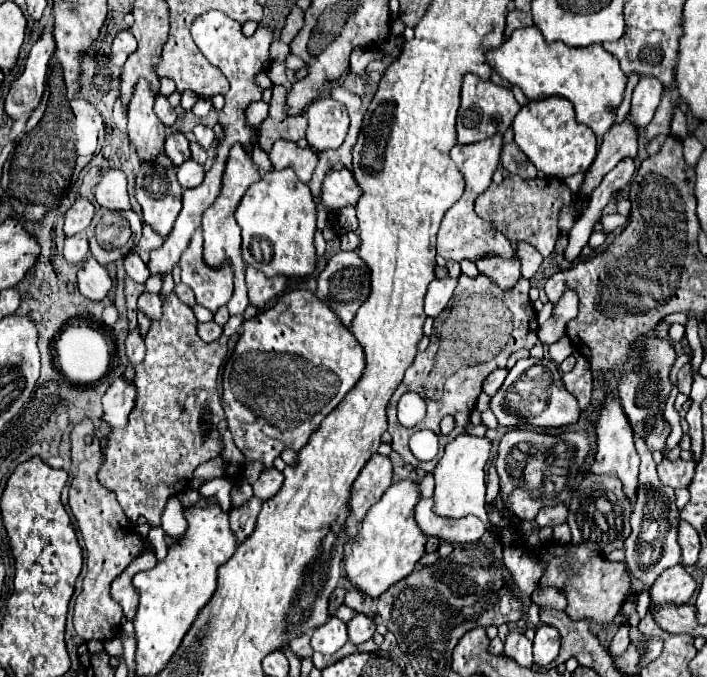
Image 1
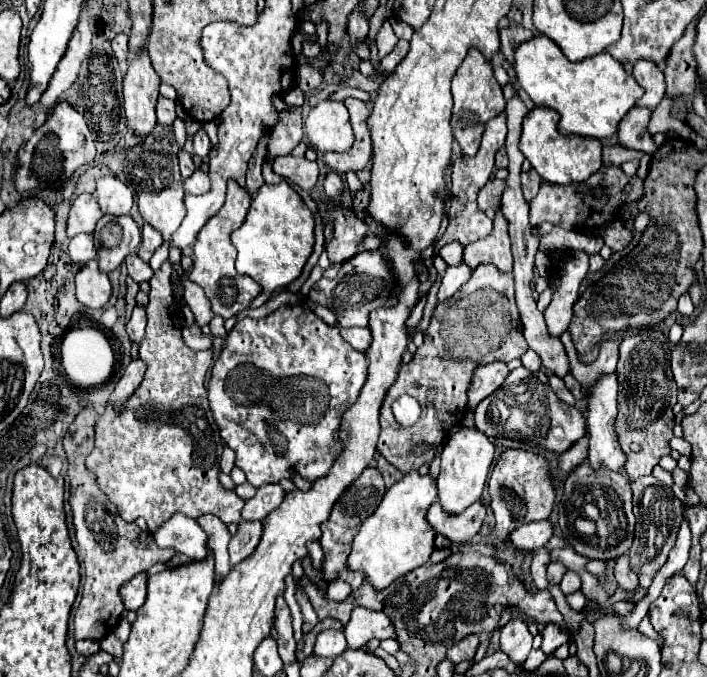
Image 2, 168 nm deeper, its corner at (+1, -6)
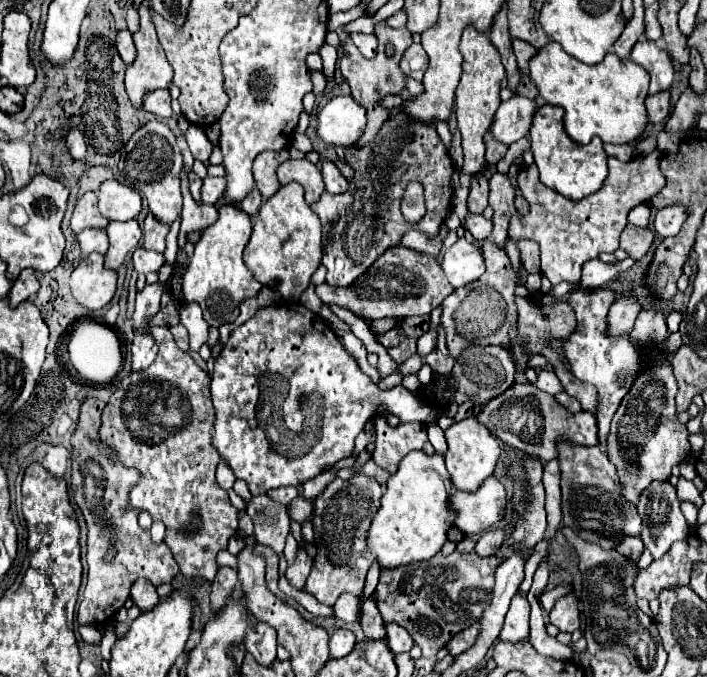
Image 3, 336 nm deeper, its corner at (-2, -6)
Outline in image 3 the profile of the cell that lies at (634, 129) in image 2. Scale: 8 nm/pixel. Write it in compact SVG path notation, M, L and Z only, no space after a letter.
M660 92L656 96L646 98L646 110L648 110L648 122L658 124L662 122L670 112L670 92Z

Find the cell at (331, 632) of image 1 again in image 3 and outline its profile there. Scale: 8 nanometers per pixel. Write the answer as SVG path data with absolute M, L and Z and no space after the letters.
M338 628L338 630L334 630L334 634L330 636L330 642L328 642L330 656L332 658L344 658L344 656L348 656L352 652L354 644L356 644L354 634L350 630L346 630L346 628Z

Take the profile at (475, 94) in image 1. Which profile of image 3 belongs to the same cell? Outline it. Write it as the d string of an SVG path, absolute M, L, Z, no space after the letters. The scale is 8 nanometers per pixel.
M466 28L460 42L460 52L464 56L462 64L462 78L456 88L456 118L458 128L462 134L462 148L464 148L464 164L462 172L476 174L484 166L484 134L492 124L492 116L500 106L500 82L504 80L504 66L500 62L498 52L492 48L486 34L476 32L474 28Z

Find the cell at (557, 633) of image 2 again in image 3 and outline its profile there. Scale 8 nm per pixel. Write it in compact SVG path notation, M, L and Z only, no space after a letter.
M574 594L560 598L552 612L550 612L550 624L554 624L560 632L574 632L580 626L580 612L578 612L578 602Z

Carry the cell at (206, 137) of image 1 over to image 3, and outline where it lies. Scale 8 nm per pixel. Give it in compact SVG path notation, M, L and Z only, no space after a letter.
M190 126L190 130L186 132L186 140L188 140L188 148L192 150L194 158L206 162L210 158L212 152L212 144L206 138L206 132L202 126Z

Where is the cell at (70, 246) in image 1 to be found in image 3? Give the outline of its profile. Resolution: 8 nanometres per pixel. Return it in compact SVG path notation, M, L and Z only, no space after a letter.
M82 230L78 234L78 242L80 242L80 250L84 256L98 252L98 254L106 254L108 250L108 236L104 230Z

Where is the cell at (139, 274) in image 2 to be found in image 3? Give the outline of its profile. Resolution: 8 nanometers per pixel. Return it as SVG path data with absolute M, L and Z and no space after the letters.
M138 248L132 254L132 260L134 260L134 270L140 272L140 274L158 272L160 266L164 264L164 256L162 254L152 252L152 250L144 250L144 248Z

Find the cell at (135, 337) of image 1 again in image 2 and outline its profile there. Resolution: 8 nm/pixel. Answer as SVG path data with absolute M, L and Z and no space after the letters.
M137 304L133 308L133 314L131 314L129 322L127 322L127 334L129 334L129 338L133 342L141 344L141 340L145 336L145 306Z

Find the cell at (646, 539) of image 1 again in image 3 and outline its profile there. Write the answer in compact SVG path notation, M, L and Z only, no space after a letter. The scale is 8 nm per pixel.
M654 480L654 482L640 494L636 508L638 508L638 514L640 514L640 518L642 518L640 538L642 538L644 546L652 552L654 560L658 560L660 556L664 556L674 542L688 538L688 522L686 522L684 514L680 512L680 502L678 502L678 496L676 496L676 488L672 488L670 482Z

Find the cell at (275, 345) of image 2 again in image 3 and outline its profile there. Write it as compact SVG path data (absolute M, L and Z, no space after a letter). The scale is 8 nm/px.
M302 304L262 308L238 326L214 362L210 392L216 412L212 444L230 464L236 478L248 482L252 496L266 494L280 486L300 486L326 472L338 460L348 458L354 450L354 438L380 406L386 406L400 422L434 422L438 418L434 408L428 408L420 396L404 386L380 390L380 386L360 370L356 358L346 352L334 330Z

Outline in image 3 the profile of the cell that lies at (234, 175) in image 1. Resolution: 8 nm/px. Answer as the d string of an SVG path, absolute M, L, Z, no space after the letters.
M222 204L218 208L218 220L202 230L202 236L196 244L194 256L182 276L182 290L188 302L198 302L204 310L204 320L210 326L220 328L222 324L234 322L240 314L240 302L254 298L262 284L244 268L242 250L248 244L252 232L252 218L242 212L238 206Z

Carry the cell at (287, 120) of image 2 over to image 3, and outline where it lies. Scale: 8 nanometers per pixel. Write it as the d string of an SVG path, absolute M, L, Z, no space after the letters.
M282 148L278 152L262 152L254 160L254 180L256 180L256 188L260 190L260 194L264 196L264 200L268 196L272 196L280 188L280 182L276 178L276 166L282 164L288 158L290 158L290 148Z

